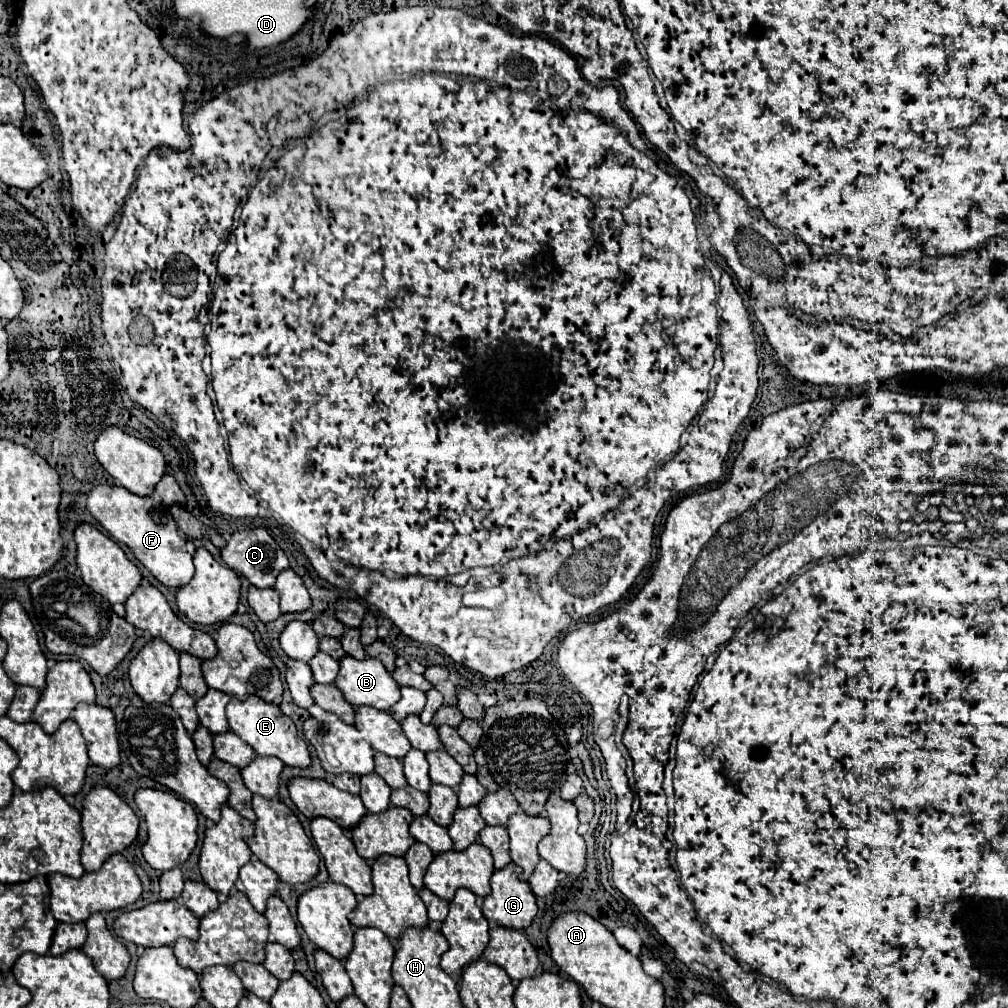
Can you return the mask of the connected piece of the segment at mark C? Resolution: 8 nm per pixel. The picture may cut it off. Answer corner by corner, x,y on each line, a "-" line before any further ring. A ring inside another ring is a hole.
260,527
248,529
248,531
236,531
226,543
226,547
222,549
222,559
230,569
234,569
242,577
246,577
254,587
260,587
260,589
274,587
278,573
290,567
288,557
280,549
280,545
268,535
266,529
260,529

